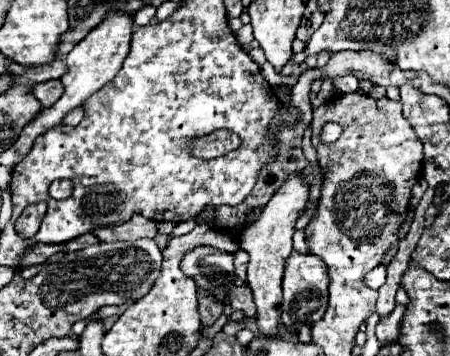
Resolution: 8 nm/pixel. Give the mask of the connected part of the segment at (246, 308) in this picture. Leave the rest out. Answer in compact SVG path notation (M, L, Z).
M234 286L234 288L230 290L228 298L230 298L230 308L232 308L232 310L244 312L246 318L254 318L254 316L256 316L256 306L254 306L254 298L252 298L250 286L242 286L242 288Z

